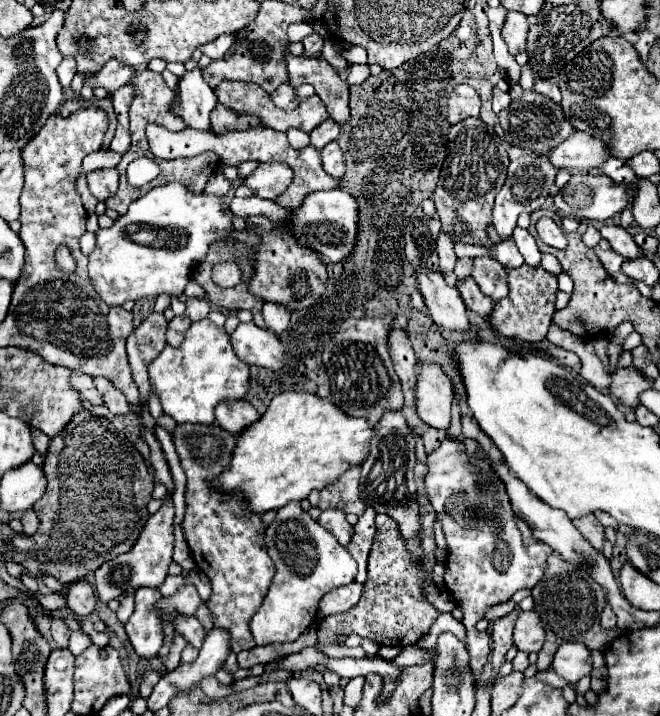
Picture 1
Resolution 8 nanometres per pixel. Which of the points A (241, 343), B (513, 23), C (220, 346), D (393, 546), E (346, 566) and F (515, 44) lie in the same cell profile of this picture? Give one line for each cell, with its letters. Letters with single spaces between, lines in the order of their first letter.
A
B F
C
D
E

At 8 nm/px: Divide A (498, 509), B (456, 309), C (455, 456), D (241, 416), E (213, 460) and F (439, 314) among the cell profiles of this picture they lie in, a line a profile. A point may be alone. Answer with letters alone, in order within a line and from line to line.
A C
B F
D
E

